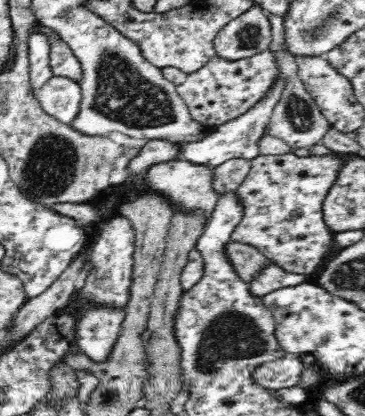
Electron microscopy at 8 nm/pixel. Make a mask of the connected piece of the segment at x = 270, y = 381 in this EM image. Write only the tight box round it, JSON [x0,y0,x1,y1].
[253,354,304,392]

